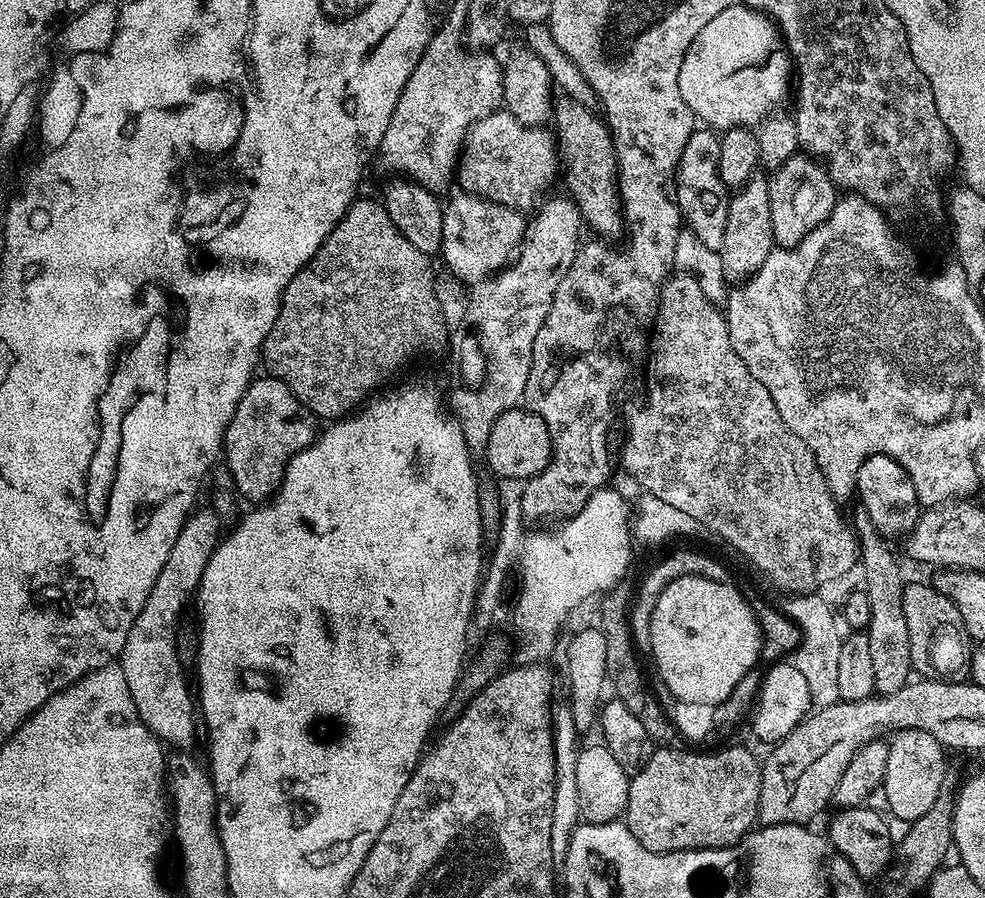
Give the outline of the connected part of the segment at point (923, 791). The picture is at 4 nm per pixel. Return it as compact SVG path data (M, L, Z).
M905 728L896 735L896 740L889 745L887 772L882 787L888 798L889 813L911 823L932 809L934 802L941 797L946 754L943 745L925 731Z

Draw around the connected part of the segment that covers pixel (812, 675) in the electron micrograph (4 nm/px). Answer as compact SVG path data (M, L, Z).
M801 593L783 597L780 602L781 611L795 621L801 634L801 644L792 655L792 663L806 679L813 705L824 707L839 703L838 694L838 659L843 638L835 632L836 614L819 593Z

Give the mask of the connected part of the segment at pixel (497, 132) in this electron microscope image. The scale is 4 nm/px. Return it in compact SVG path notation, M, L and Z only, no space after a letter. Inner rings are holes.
M507 110L494 111L468 129L458 157L458 184L459 180L465 193L481 196L483 200L493 200L507 208L531 209L549 191L547 188L558 180L555 135L544 126L525 128L524 124L518 122L518 118L514 118L514 114Z

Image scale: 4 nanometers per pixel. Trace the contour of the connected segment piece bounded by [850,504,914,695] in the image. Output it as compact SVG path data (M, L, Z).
M858 504L855 507L853 516L850 516L850 522L856 533L857 544L860 545L858 558L860 571L862 570L864 574L862 586L867 594L867 602L871 607L871 620L868 623L866 634L870 638L875 693L884 695L894 693L909 683L914 670L910 658L910 636L902 609L905 581L893 552L886 546L887 539L877 530L874 522L870 522L864 506Z

